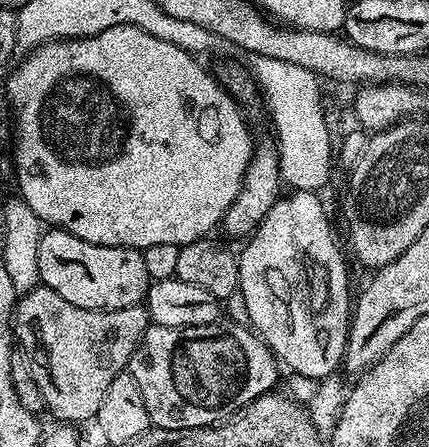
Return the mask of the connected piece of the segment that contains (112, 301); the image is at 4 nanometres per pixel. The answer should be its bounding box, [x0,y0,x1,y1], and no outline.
[37,228,151,310]

